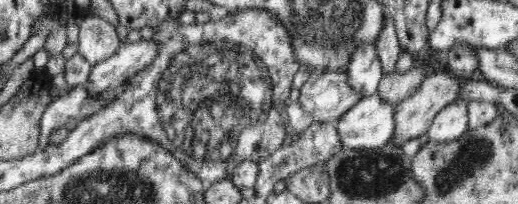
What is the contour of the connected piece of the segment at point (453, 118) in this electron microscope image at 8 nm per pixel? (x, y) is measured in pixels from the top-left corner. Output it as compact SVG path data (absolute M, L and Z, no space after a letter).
M457 100L435 114L427 135L433 142L450 142L468 130L468 102Z

